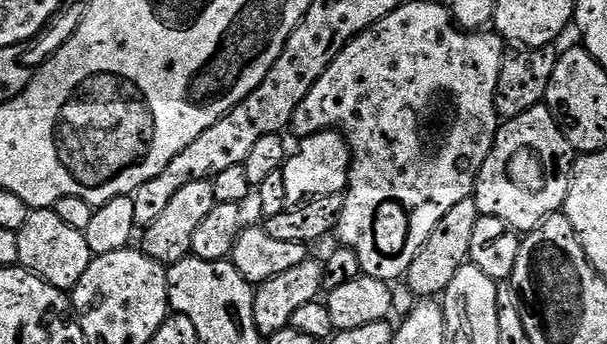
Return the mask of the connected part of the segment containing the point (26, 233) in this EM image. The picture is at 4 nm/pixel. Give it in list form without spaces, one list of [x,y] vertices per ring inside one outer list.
[[[54,209],[29,210],[26,225],[16,232],[16,240],[19,266],[65,293],[78,285],[82,273],[86,273],[94,258],[90,245],[86,245],[84,232],[70,229]]]

